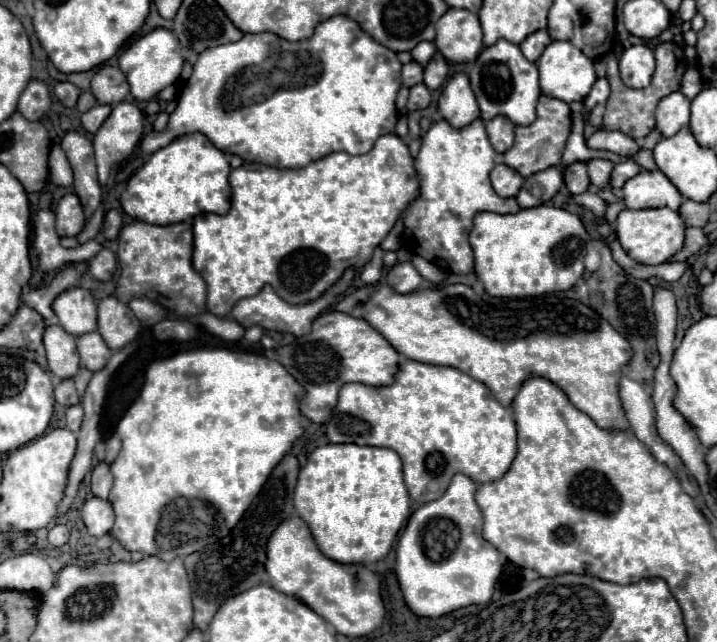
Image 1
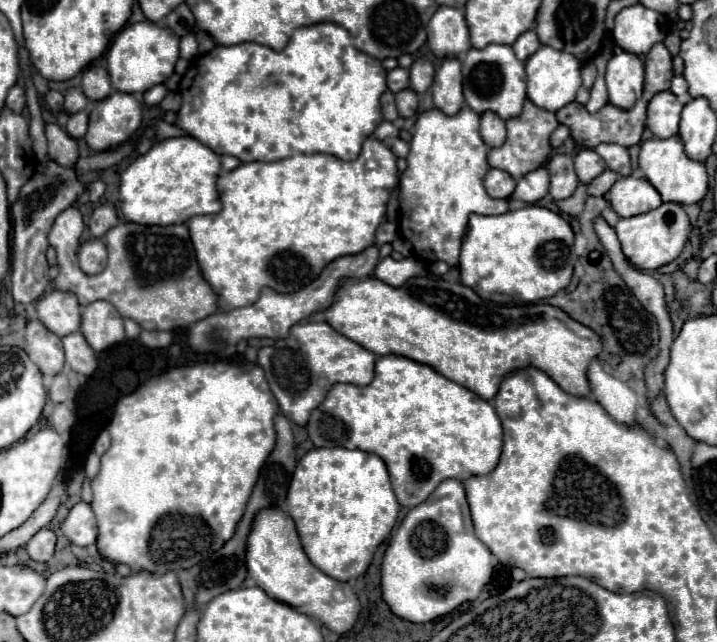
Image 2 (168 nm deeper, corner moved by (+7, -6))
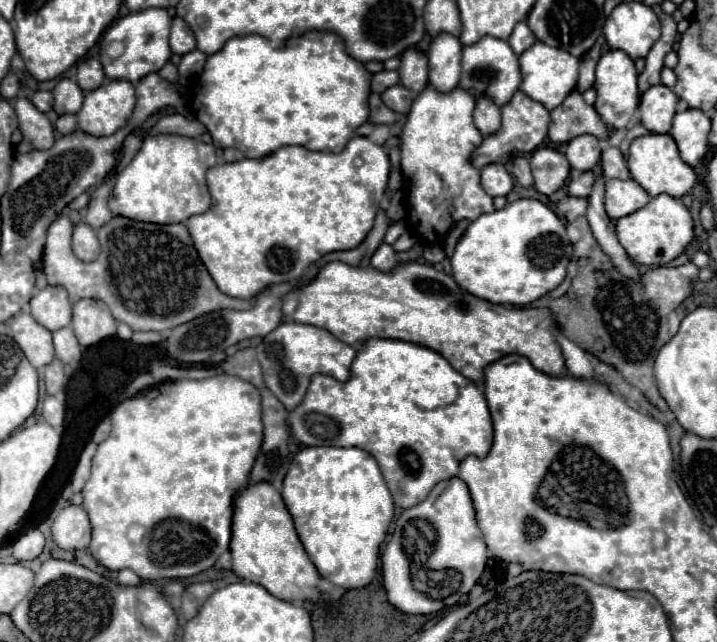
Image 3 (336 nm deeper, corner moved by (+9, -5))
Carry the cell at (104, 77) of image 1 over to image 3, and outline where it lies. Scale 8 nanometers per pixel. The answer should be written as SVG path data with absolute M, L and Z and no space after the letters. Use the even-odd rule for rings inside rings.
M84 58L78 62L78 84L84 92L98 88L104 82L104 70L98 58Z

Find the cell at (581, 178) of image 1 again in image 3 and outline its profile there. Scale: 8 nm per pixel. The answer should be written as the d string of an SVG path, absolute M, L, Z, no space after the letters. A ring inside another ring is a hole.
M540 146L530 156L530 168L534 186L540 194L552 194L556 192L570 174L570 164L564 154L560 154L554 148ZM536 172L536 176L534 176Z

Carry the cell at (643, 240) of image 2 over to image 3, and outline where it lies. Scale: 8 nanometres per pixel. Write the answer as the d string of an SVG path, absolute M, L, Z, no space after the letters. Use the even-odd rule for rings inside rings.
M660 194L652 198L644 208L620 218L616 222L616 234L632 262L644 266L666 266L678 254L682 254L694 238L694 222L680 198Z

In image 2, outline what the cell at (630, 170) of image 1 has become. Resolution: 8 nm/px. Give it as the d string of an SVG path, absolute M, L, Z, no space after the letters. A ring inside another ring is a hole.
M606 169L604 173L600 173L600 175L588 185L588 193L590 193L590 195L596 195L596 197L602 197L602 195L606 195L606 193L610 191L610 187L612 187L618 179L620 179L618 173Z

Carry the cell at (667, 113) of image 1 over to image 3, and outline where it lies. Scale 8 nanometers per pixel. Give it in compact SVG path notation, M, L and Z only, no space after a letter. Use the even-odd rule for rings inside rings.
M664 84L648 88L640 98L640 122L656 134L668 134L676 112L678 96Z

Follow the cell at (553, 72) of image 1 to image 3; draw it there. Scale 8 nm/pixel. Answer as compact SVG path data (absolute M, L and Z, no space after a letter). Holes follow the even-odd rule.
M536 42L536 44L532 44L532 48L528 48L520 54L520 72L522 72L520 90L526 96L530 96L532 100L540 102L544 108L552 110L552 108L560 106L562 100L576 88L578 66L580 66L580 60L576 56L572 56L570 52L552 48L544 42Z

